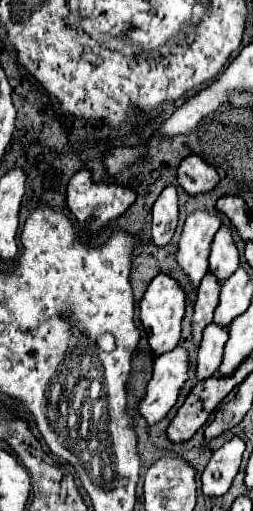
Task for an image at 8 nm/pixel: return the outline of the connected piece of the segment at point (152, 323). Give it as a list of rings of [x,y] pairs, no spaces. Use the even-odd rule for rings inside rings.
[[[158,274],[150,282],[148,290],[144,292],[144,298],[140,300],[140,320],[142,320],[142,326],[148,330],[148,336],[150,336],[148,340],[150,340],[150,346],[154,350],[154,356],[164,354],[178,344],[184,306],[186,306],[186,294],[172,276]]]

